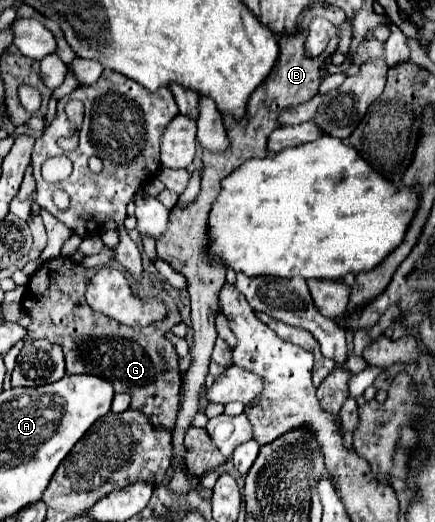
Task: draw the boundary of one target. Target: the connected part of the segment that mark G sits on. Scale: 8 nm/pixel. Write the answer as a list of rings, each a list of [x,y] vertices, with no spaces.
[[[57,257],[41,265],[41,269],[29,279],[23,297],[23,307],[33,317],[33,323],[27,327],[31,339],[59,343],[65,353],[67,373],[89,373],[111,379],[117,393],[127,391],[131,395],[133,409],[145,413],[155,427],[171,431],[175,427],[181,387],[177,355],[173,345],[165,339],[165,333],[177,323],[179,315],[173,299],[151,273],[145,273],[143,281],[131,281],[131,287],[139,297],[159,297],[169,311],[163,321],[155,321],[147,327],[127,327],[87,305],[85,291],[91,275],[93,269],[83,269],[67,257]]]

